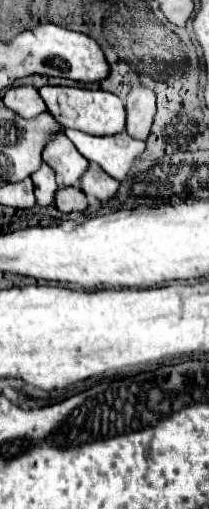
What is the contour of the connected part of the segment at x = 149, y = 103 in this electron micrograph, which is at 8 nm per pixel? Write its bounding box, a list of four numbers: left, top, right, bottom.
[126,84,156,140]

